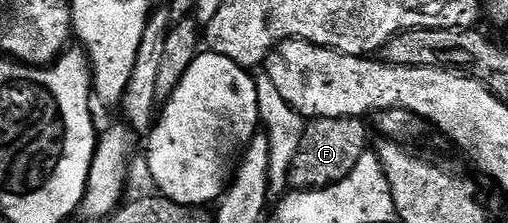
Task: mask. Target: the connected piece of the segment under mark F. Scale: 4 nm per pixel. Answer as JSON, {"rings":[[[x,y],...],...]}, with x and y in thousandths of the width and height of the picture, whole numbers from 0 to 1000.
{"rings":[[[717,529],[612,534],[612,543],[600,561],[594,646],[579,700],[579,735],[567,776],[569,821],[573,821],[585,857],[632,852],[644,834],[656,834],[659,816],[669,816],[681,789],[689,789],[689,771],[697,771],[705,717],[713,717],[713,700],[726,686],[728,673],[728,655],[724,655],[724,583],[717,570],[717,556],[720,556]]]}

